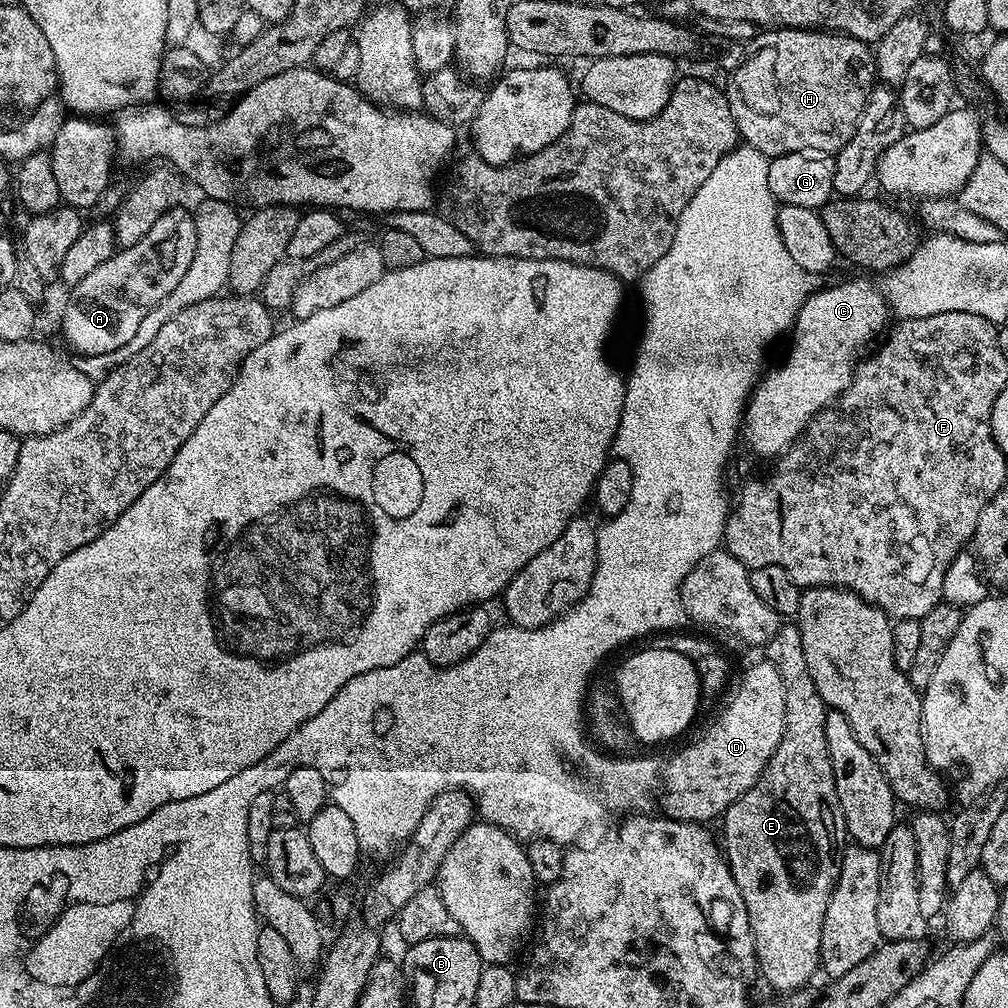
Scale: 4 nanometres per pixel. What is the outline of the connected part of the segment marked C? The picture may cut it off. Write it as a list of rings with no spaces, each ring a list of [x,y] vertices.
[[[844,280],[841,284],[822,288],[809,295],[808,301],[796,315],[796,322],[790,329],[792,345],[789,346],[780,368],[774,369],[773,372],[765,371],[748,397],[748,407],[744,409],[742,421],[742,440],[743,443],[744,440],[748,443],[749,450],[756,456],[779,458],[808,429],[808,425],[818,413],[839,400],[840,395],[850,386],[856,365],[869,351],[868,343],[880,331],[883,333],[889,327],[890,305],[877,285],[875,288],[868,280]]]

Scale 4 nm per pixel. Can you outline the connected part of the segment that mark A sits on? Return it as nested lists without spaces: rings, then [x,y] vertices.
[[[184,206],[171,208],[154,226],[150,226],[150,234],[146,238],[134,242],[134,246],[129,248],[121,247],[111,256],[105,264],[90,270],[82,282],[71,285],[68,296],[68,305],[64,308],[64,340],[73,348],[80,352],[81,357],[101,356],[107,352],[118,350],[134,338],[134,333],[138,331],[138,326],[174,286],[182,279],[182,274],[186,274],[190,261],[194,259],[194,246],[198,246],[198,234],[196,233],[196,217],[191,211],[187,212]]]

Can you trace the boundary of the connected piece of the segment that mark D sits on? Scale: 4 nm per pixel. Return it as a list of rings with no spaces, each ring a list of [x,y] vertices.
[[[761,662],[752,664],[744,672],[736,693],[728,700],[728,705],[720,712],[720,717],[705,730],[704,736],[697,738],[693,744],[685,746],[681,752],[676,752],[668,760],[668,765],[662,768],[662,790],[664,797],[660,804],[663,815],[670,820],[686,820],[689,822],[709,822],[723,817],[724,812],[746,790],[758,782],[765,766],[770,762],[778,742],[782,742],[784,723],[786,722],[786,690],[782,690],[782,674],[774,664]]]

